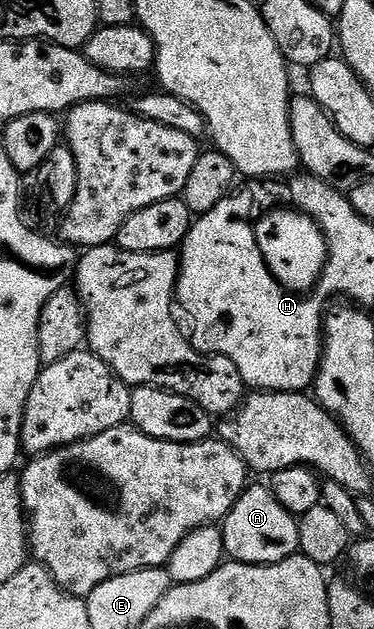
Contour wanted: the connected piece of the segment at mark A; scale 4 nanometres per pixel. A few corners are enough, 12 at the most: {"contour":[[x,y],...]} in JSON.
{"contour":[[246,486],[220,532],[235,563],[299,551],[298,516]]}

